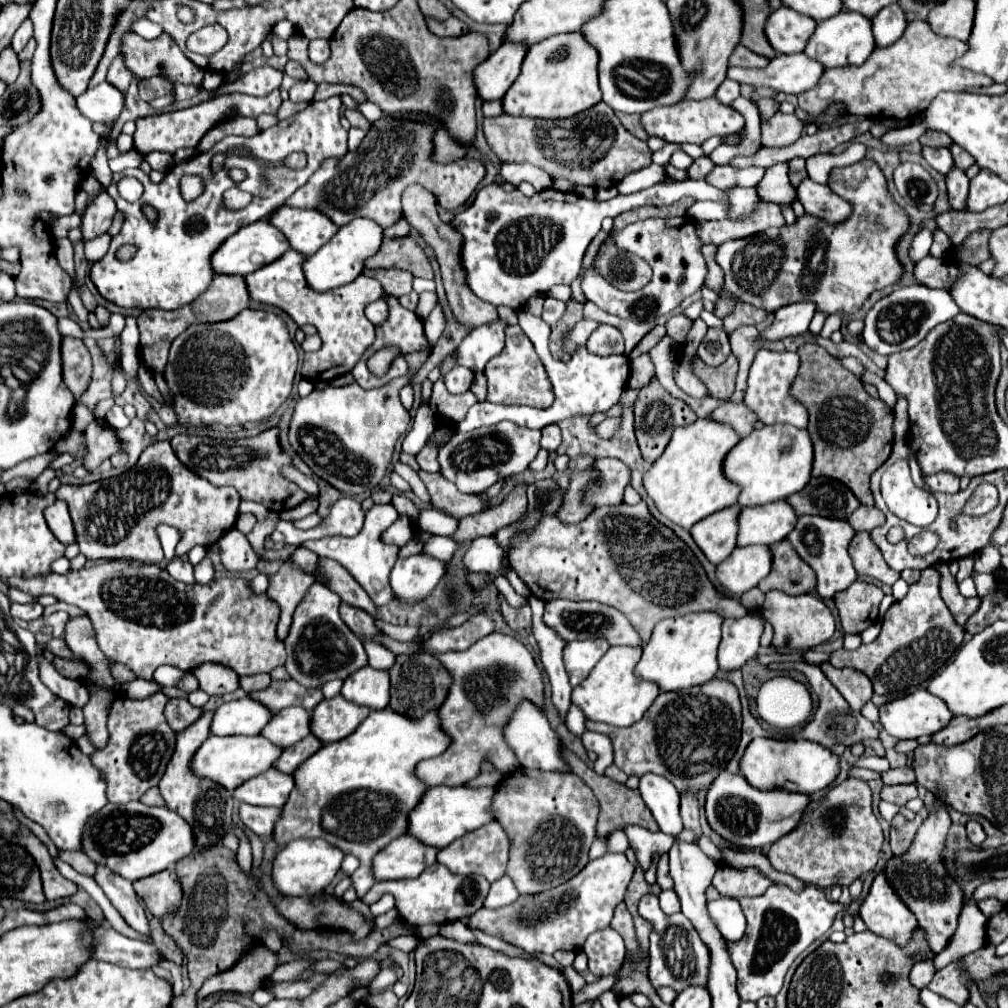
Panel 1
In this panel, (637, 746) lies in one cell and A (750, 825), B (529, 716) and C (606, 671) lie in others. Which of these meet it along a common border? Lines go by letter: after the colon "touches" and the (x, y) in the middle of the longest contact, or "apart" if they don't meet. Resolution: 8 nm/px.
A: touches (716, 777)
B: apart
C: touches (625, 726)

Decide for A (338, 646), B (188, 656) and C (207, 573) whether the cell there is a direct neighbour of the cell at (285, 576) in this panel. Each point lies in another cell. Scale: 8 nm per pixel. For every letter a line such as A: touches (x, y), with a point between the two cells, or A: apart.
A: touches (295, 608)
B: touches (278, 617)
C: apart

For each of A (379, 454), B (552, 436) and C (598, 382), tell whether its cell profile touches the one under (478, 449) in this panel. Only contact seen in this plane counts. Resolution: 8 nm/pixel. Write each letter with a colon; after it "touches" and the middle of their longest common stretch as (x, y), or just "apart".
A: apart
B: touches (540, 439)
C: touches (499, 422)

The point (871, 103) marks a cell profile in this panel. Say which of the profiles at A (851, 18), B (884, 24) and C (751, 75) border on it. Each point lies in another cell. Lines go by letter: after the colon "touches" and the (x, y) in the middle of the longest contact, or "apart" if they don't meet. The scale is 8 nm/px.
A: touches (852, 65)
B: touches (895, 40)
C: touches (813, 86)

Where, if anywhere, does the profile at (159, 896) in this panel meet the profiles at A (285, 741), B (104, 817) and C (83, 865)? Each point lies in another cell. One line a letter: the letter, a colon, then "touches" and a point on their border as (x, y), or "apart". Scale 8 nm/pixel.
A: apart
B: touches (153, 874)
C: apart

